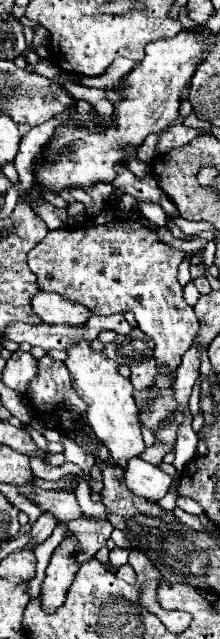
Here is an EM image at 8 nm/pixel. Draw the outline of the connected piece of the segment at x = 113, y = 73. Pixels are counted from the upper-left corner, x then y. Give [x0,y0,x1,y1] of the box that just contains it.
[79,59,135,89]

